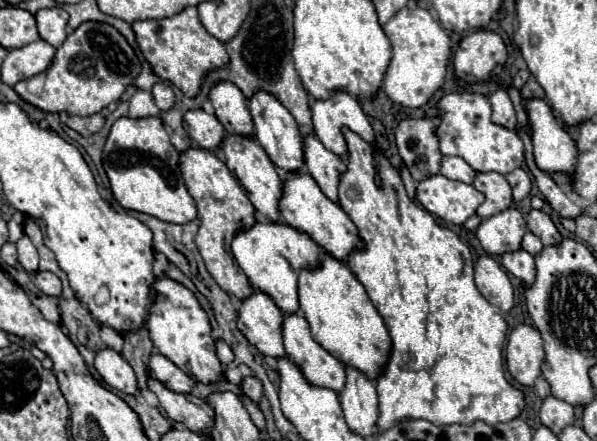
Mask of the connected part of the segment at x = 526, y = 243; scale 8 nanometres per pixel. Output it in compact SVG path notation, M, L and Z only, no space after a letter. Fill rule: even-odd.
M526 232L524 238L522 238L522 248L534 256L534 254L538 254L538 252L542 250L542 242L540 242L540 238L534 236L532 232Z

